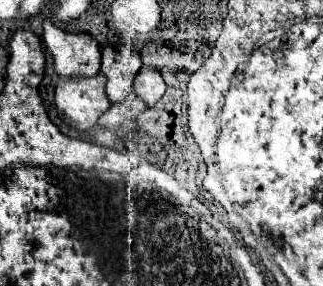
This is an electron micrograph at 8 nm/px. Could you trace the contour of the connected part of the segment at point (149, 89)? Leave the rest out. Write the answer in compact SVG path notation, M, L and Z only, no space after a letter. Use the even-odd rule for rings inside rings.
M143 65L141 71L139 71L139 75L135 77L133 91L135 91L149 107L153 107L153 105L163 97L165 89L167 89L167 85L165 85L165 81L163 81L159 69Z

